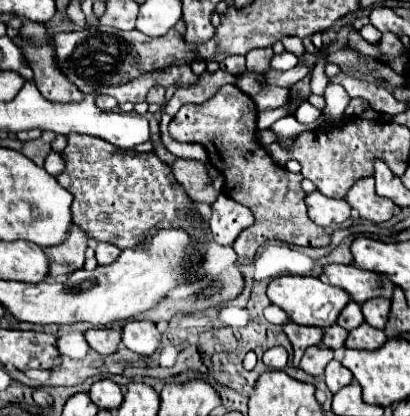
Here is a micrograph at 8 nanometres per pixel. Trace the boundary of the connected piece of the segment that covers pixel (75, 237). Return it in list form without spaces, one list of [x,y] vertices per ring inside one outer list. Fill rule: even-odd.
[[[72,226],[68,230],[68,240],[64,240],[58,246],[44,248],[44,252],[50,260],[48,280],[56,278],[56,276],[62,276],[62,274],[72,274],[74,270],[82,268],[86,246],[88,246],[88,238],[82,234],[82,230]]]

